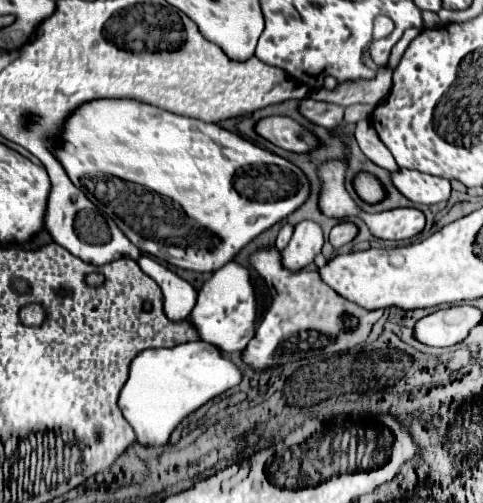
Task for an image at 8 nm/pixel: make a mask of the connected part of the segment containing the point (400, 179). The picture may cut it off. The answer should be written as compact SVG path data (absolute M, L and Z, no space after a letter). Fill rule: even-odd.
M399 170L393 176L393 184L399 188L403 196L407 196L415 204L439 204L449 200L451 184L445 178L423 174L417 170Z

